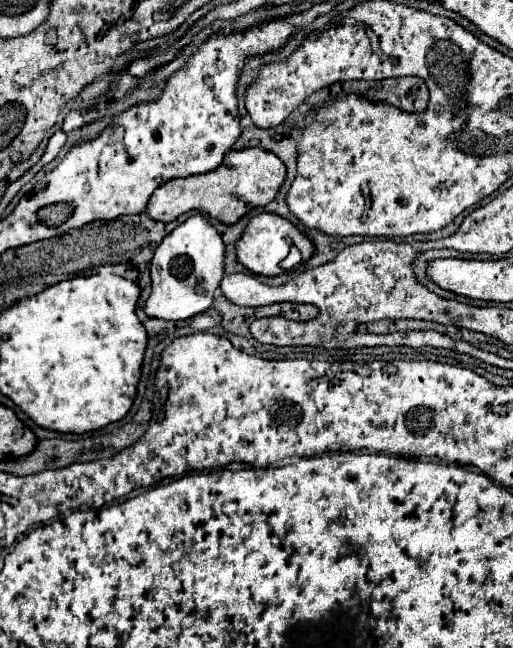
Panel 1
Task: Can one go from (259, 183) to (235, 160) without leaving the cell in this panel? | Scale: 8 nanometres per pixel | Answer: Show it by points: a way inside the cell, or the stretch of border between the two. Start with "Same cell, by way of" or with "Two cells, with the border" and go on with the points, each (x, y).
Same cell, by way of (244, 168)

